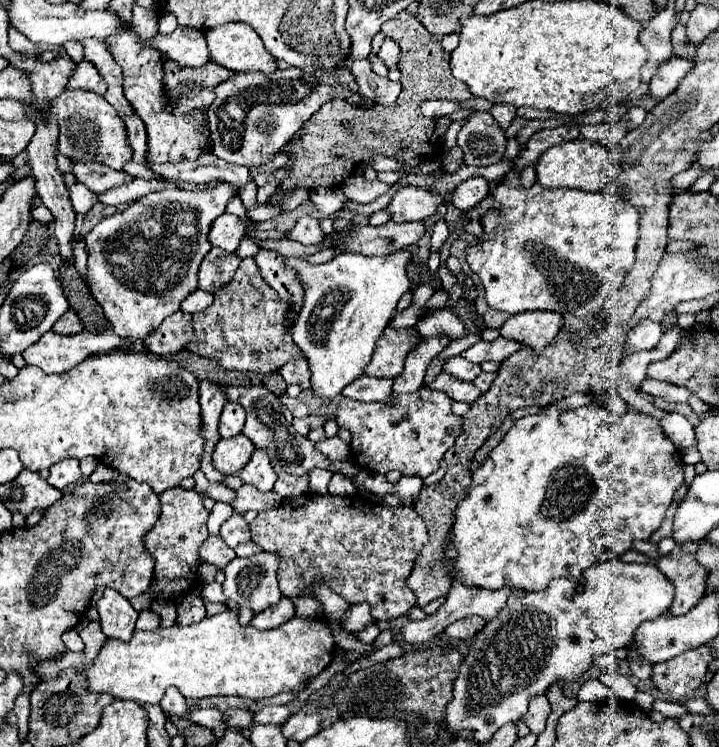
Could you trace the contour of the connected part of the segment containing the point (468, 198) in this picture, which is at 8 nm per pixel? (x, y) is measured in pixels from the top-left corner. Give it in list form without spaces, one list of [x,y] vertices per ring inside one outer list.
[[[472,177],[460,183],[452,195],[452,205],[460,211],[476,207],[488,195],[488,181],[482,177]]]

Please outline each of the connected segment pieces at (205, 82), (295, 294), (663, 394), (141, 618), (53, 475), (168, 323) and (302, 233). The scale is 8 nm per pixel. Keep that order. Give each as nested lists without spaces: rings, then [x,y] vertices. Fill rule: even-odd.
[[[164,59],[164,93],[170,99],[172,111],[176,115],[190,115],[196,109],[208,109],[210,103],[214,101],[214,87],[218,87],[222,81],[226,81],[228,77],[234,75],[234,71],[224,69],[222,65],[216,65],[214,61],[208,61],[202,67],[182,67],[176,65],[174,61]]]
[[[260,249],[254,261],[260,267],[264,281],[272,289],[276,289],[280,299],[284,299],[289,304],[288,325],[292,325],[294,317],[298,315],[304,303],[304,291],[296,275],[296,269],[286,267],[286,257],[278,255],[276,251],[268,251],[268,249]]]
[[[650,377],[642,381],[640,391],[654,395],[654,397],[660,397],[660,399],[670,401],[670,403],[686,403],[688,397],[692,395],[688,389],[682,389],[678,385],[666,383],[666,381],[656,381],[656,379],[650,379]]]
[[[151,609],[138,613],[135,630],[154,631],[160,626],[160,616]]]
[[[64,459],[64,461],[50,467],[48,483],[56,489],[66,489],[68,485],[76,483],[80,477],[82,477],[82,471],[78,467],[78,461],[76,459]]]
[[[174,313],[172,317],[166,317],[160,327],[148,337],[148,349],[160,355],[170,355],[182,351],[188,341],[194,337],[192,327],[192,315],[190,313]]]
[[[300,217],[296,227],[290,231],[290,239],[300,241],[302,245],[316,245],[322,241],[322,237],[322,229],[314,217]]]

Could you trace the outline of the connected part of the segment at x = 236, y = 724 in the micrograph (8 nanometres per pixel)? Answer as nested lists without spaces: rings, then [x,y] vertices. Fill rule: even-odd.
[[[232,707],[226,711],[226,719],[228,727],[234,727],[234,729],[248,729],[252,725],[252,713],[248,709],[238,709],[238,707]]]

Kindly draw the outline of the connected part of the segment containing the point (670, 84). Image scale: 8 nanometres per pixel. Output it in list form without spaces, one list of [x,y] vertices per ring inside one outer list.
[[[670,57],[660,69],[658,73],[652,77],[650,81],[650,89],[648,89],[648,95],[650,97],[656,97],[656,99],[664,99],[668,95],[672,95],[682,77],[692,69],[692,61],[690,59],[680,59],[680,57]]]

